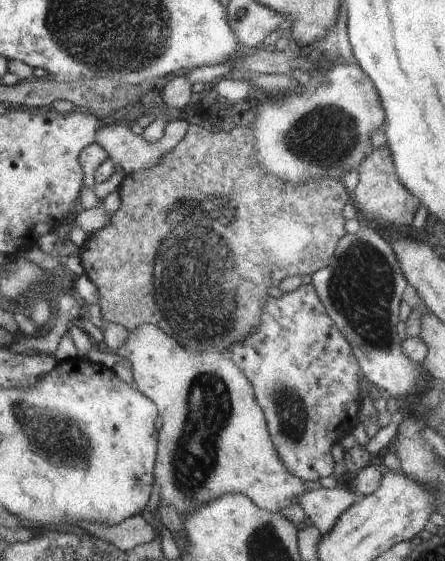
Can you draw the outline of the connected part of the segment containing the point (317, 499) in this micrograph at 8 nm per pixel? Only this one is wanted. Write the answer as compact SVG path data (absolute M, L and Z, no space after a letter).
M336 486L333 489L307 489L298 498L298 505L310 517L312 523L323 536L335 526L338 517L351 505L354 505L362 495L353 489Z

